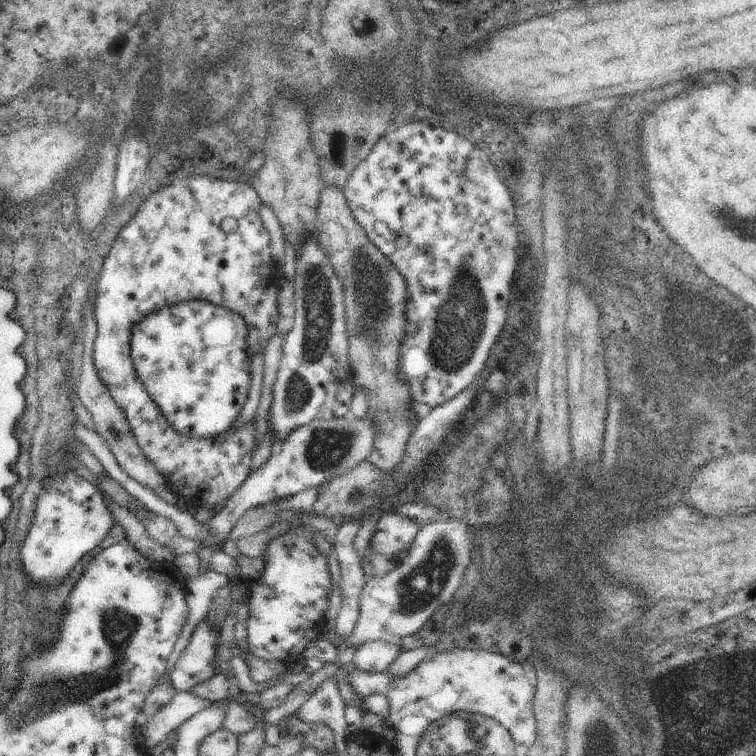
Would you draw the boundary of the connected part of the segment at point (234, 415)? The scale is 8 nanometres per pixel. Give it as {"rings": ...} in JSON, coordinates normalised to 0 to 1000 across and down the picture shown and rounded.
{"rings":[[[265,396],[241,398],[228,405],[213,407],[210,411],[200,413],[190,418],[187,425],[173,431],[173,443],[171,447],[172,474],[181,495],[183,503],[189,508],[190,516],[201,525],[201,529],[212,538],[217,553],[226,561],[226,565],[239,575],[258,581],[283,581],[294,573],[299,573],[307,563],[308,558],[316,552],[317,542],[323,540],[331,516],[331,480],[328,447],[328,430],[323,419],[306,407],[296,403],[287,403]]]}

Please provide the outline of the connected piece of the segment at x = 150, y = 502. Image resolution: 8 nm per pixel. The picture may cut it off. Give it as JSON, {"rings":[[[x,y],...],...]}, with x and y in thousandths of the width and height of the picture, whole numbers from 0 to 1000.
{"rings":[[[487,548],[478,554],[452,552],[435,557],[414,556],[410,561],[394,565],[378,578],[378,582],[368,593],[361,595],[351,614],[339,624],[328,627],[320,643],[299,661],[294,676],[271,690],[271,694],[262,693],[254,677],[241,676],[235,671],[222,667],[202,648],[172,632],[155,612],[140,582],[127,570],[111,565],[103,556],[95,561],[90,570],[94,578],[102,581],[107,589],[114,589],[127,602],[140,627],[157,638],[161,646],[181,660],[196,676],[225,687],[242,710],[254,713],[265,722],[271,724],[291,722],[294,717],[303,714],[303,706],[307,704],[310,694],[331,672],[353,668],[376,657],[386,657],[407,644],[426,643],[437,634],[452,630],[471,619],[474,614],[484,610],[489,603],[496,586],[496,571],[503,573],[504,566],[496,566],[493,553]]]}

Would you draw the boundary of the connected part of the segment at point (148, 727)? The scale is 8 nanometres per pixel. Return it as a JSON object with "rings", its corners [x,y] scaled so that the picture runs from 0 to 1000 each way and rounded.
{"rings":[[[250,913],[233,915],[228,926],[201,952],[181,964],[181,974],[188,974],[187,988],[196,992],[209,987],[209,983],[234,966],[246,951],[279,931],[278,927],[257,921]]]}

